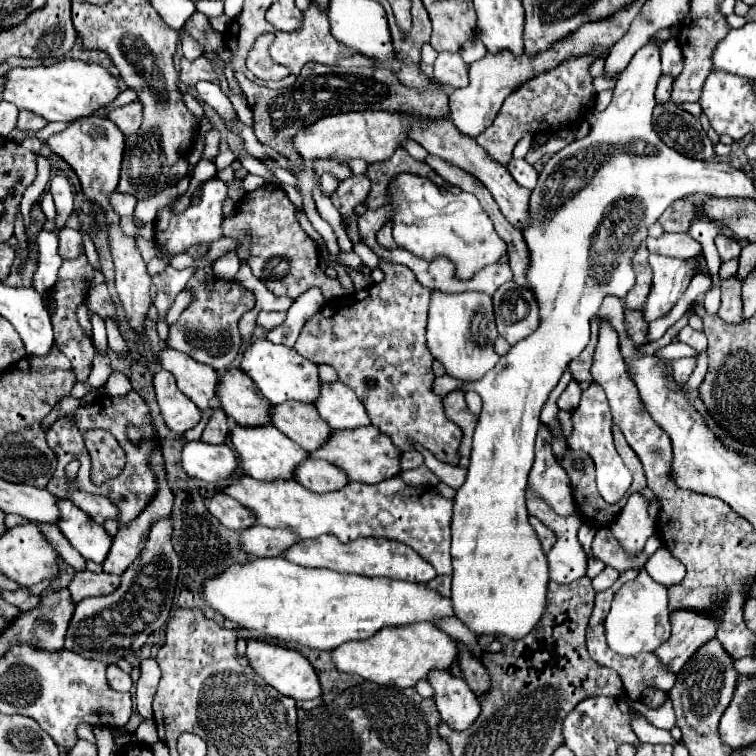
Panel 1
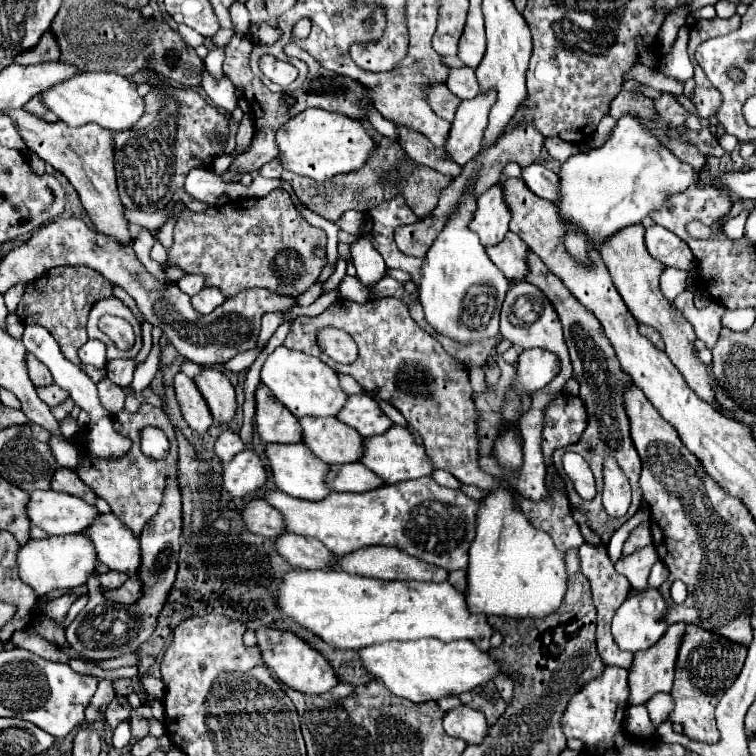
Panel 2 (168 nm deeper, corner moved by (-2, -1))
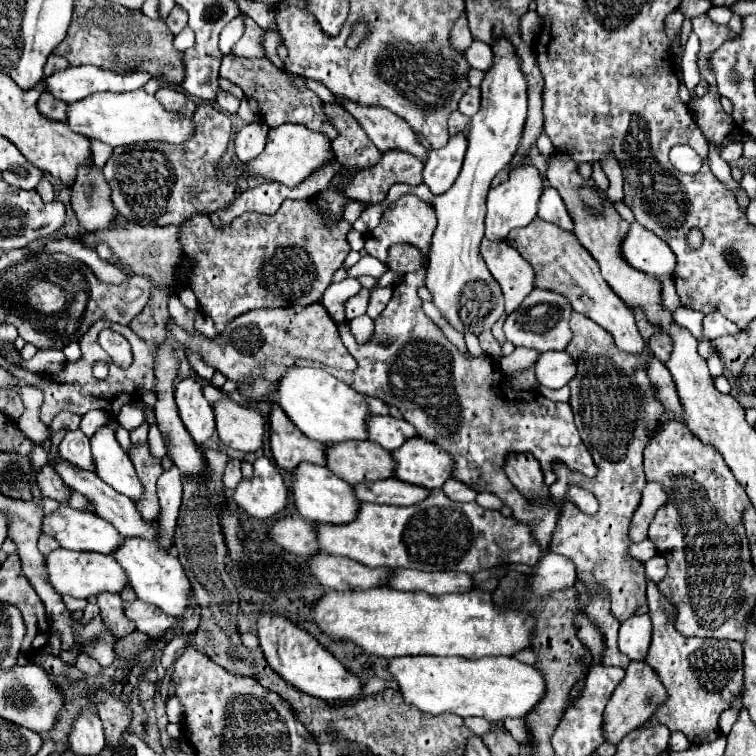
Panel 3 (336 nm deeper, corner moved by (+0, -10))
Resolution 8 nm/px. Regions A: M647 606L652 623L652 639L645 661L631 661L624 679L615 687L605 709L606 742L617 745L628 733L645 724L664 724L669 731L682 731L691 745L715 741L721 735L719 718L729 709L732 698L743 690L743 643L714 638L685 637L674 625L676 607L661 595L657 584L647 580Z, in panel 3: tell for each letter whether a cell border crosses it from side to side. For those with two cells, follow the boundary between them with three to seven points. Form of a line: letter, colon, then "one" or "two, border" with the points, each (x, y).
A: two, border (645, 662), (652, 667), (667, 692), (667, 698), (653, 712), (649, 723)

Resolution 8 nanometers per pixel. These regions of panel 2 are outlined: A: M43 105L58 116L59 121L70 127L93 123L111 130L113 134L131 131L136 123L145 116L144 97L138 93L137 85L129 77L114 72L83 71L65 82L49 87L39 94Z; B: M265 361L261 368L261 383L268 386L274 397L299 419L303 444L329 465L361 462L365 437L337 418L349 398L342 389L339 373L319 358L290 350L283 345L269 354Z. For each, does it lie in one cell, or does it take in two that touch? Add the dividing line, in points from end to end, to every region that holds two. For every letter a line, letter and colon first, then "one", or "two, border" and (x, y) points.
A: one
B: two, border (336, 417), (307, 415), (299, 419)

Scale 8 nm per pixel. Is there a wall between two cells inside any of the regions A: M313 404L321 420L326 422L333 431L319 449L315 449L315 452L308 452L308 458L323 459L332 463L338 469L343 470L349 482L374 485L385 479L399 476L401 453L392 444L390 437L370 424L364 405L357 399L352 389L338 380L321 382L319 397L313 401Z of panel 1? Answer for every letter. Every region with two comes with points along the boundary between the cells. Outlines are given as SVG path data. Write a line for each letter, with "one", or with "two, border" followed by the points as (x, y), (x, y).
A: two, border (369, 424), (356, 428), (333, 430)

